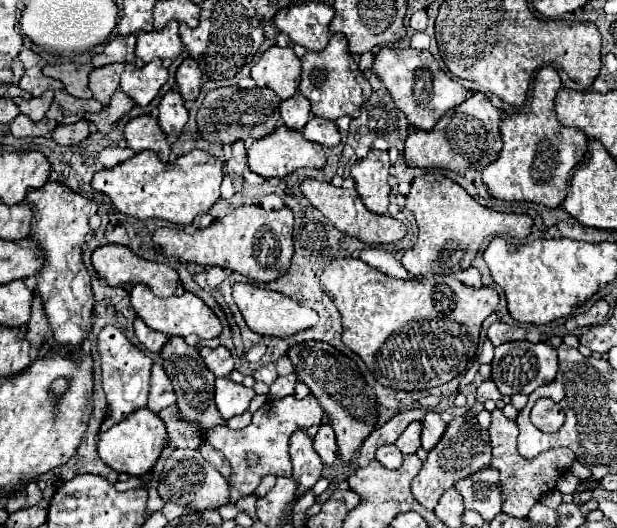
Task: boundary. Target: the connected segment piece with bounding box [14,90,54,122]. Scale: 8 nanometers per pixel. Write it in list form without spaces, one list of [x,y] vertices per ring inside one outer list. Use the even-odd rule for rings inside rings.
[[[48,90],[44,92],[40,98],[30,98],[30,100],[22,100],[22,98],[16,98],[14,104],[20,108],[22,114],[26,114],[32,122],[38,122],[44,118],[44,114],[48,112],[50,104],[52,104],[52,98],[54,98],[54,92]]]

